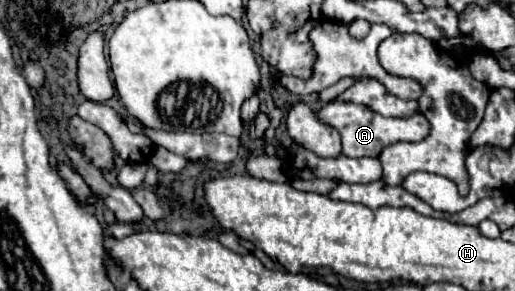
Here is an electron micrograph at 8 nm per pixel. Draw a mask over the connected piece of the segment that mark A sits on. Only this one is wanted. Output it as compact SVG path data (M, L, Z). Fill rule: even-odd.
M331 101L323 105L319 111L315 111L317 119L329 127L335 127L343 141L343 155L347 157L379 157L381 149L387 145L399 143L399 141L423 141L429 135L429 121L425 115L415 113L411 117L399 119L399 117L381 117L379 113L373 113L371 109L365 109L357 103L337 103Z

